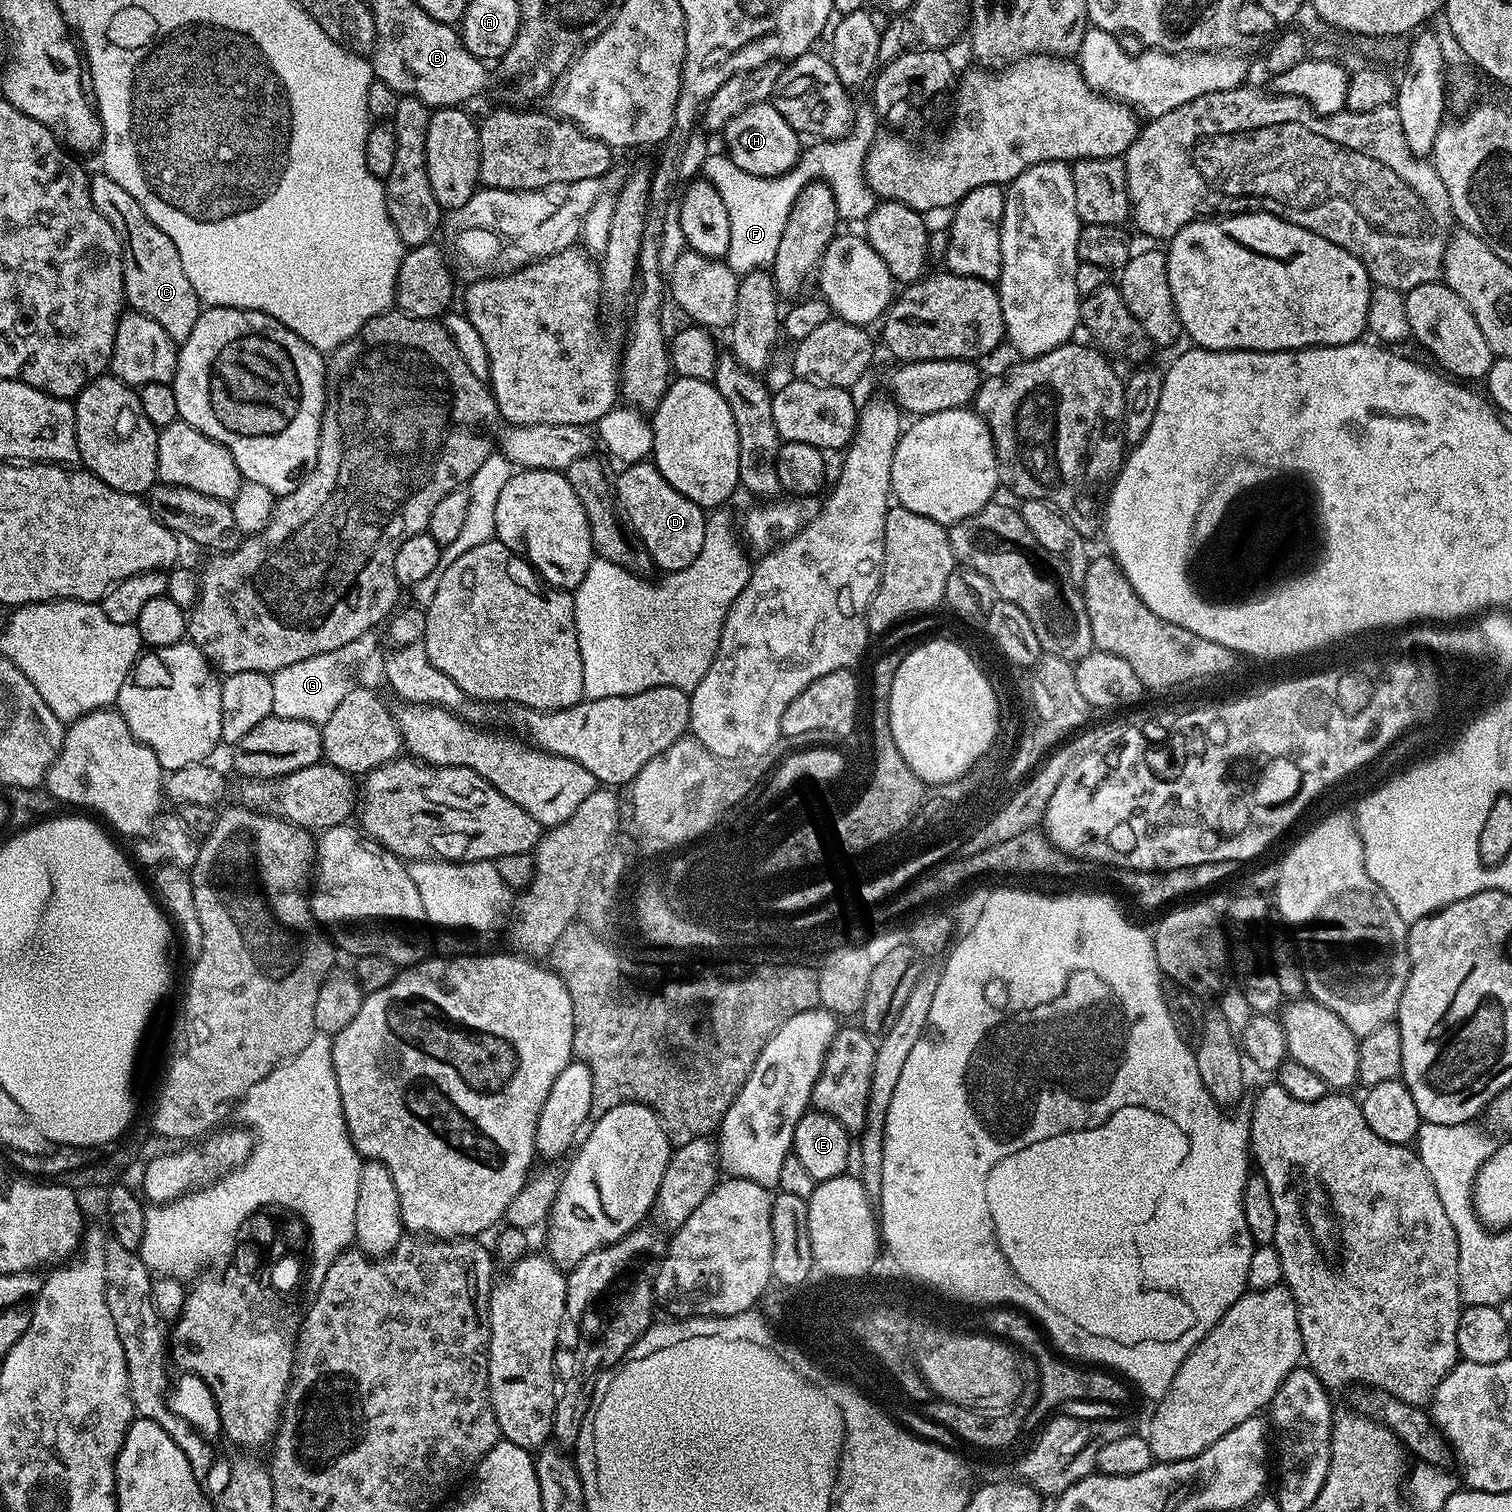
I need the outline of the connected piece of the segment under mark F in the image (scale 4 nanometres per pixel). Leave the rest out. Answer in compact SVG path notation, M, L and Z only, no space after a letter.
M871 103L857 107L852 121L852 131L839 140L820 140L803 149L800 160L791 172L783 176L755 176L746 174L726 154L710 154L703 166L703 179L716 187L726 202L726 214L730 214L730 246L726 263L736 275L744 277L751 272L767 269L778 254L778 242L782 242L782 230L786 230L786 220L798 198L800 189L814 180L823 180L834 194L841 221L867 220L875 210L878 198L868 189L868 178L864 174L864 164L868 161L868 151L878 135L876 129L877 109Z

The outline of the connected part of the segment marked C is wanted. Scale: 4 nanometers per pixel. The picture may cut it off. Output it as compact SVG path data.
M107 174L99 175L91 177L88 189L98 214L114 226L124 248L124 298L127 307L133 312L146 314L146 318L154 318L154 322L170 334L176 345L184 344L186 338L190 338L190 330L194 330L194 322L198 322L202 302L194 286L190 286L186 270L182 270L182 258L178 258L174 242L170 242L170 238L166 238L150 218L146 218L142 206L138 206L138 202L134 202L134 198L114 182L114 178Z

